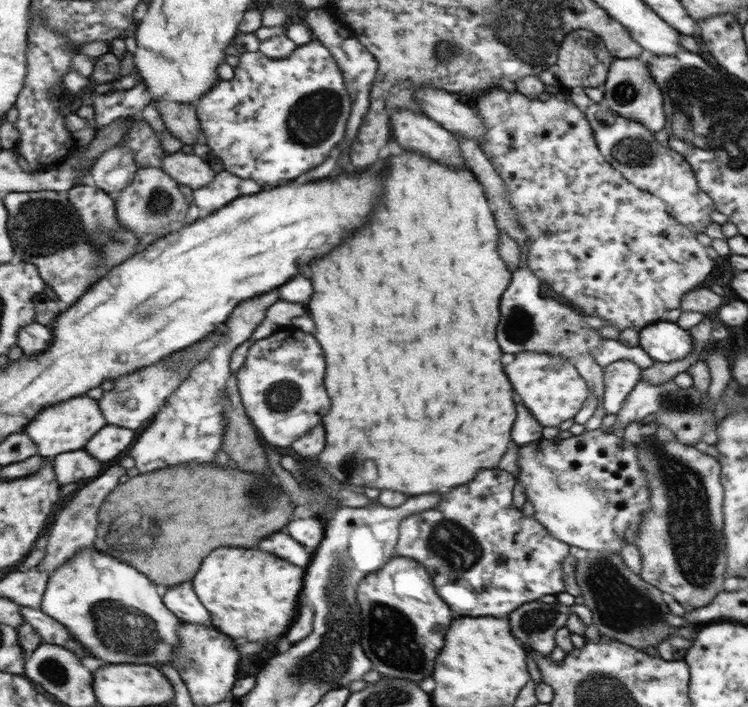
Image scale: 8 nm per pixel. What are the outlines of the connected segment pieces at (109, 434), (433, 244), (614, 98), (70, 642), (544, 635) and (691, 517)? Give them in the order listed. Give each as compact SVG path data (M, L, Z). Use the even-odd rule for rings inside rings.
M115 425L105 426L97 436L89 442L87 452L97 456L101 462L109 462L121 452L125 452L135 442L137 432L130 428L121 428Z
M403 152L403 154L399 154L399 156L389 156L387 162L389 162L387 174L383 176L383 180L385 180L383 192L385 192L385 194L381 196L379 206L377 206L377 208L373 210L373 214L369 216L369 222L365 222L365 224L361 226L361 230L355 232L355 236L349 236L347 240L343 240L341 246L335 248L335 252L331 252L329 256L325 256L325 258L321 258L321 260L317 260L317 262L313 264L315 296L313 296L313 300L311 300L311 310L313 310L311 316L315 318L315 322L317 322L317 326L319 326L317 332L315 332L315 336L321 340L321 348L325 348L325 360L329 360L329 376L325 376L325 384L329 384L329 396L333 396L333 408L329 408L331 412L327 412L327 414L321 418L321 425L324 427L325 444L319 460L324 474L337 478L339 482L347 482L347 484L344 484L346 487L353 484L355 487L367 486L367 488L377 488L377 490L399 490L401 494L409 494L409 496L441 492L441 488L443 488L443 492L447 492L449 486L459 486L459 484L467 484L469 480L473 480L473 476L477 474L477 470L481 470L481 468L495 468L497 462L499 462L499 458L503 456L507 444L509 444L509 430L511 430L511 424L513 424L513 420L515 420L515 404L513 404L513 390L511 390L511 386L509 386L509 382L507 382L507 378L505 378L505 374L503 374L503 370L501 370L501 364L499 364L501 350L499 350L499 346L497 346L497 342L495 342L495 326L497 326L497 322L499 322L499 312L497 312L497 308L499 308L499 306L497 306L497 302L499 302L500 298L499 294L503 293L503 290L505 290L505 287L509 284L513 271L508 268L508 265L505 264L503 257L499 253L500 234L497 232L497 228L495 228L495 224L493 224L493 216L491 216L491 212L489 212L489 208L487 208L487 204L485 204L483 190L481 190L481 186L477 184L475 176L473 176L467 168L451 168L451 170L449 170L449 168L437 164L437 162L431 162L431 160L427 160L427 158L419 156L419 154L415 154L415 152ZM365 472L367 472L367 476L369 476L371 480L363 480Z
M645 56L629 60L614 59L608 69L607 82L600 87L603 96L601 102L626 119L642 124L651 134L665 129L665 115L663 115L663 97L659 87L653 81L649 72L648 62Z
M21 607L20 612L23 618L25 618L26 623L35 626L45 643L59 645L72 650L76 652L79 658L89 658L89 662L91 662L91 664L89 664L91 668L89 668L89 670L93 673L95 670L99 670L99 666L103 666L101 660L89 656L89 654L79 646L79 642L71 636L69 630L67 630L59 620L55 620L55 618L44 614L40 609Z
M539 600L521 604L516 611L511 612L507 619L513 624L513 636L517 636L525 645L535 652L549 656L555 648L553 640L555 631L563 627L569 614L581 616L583 625L591 623L591 612L585 605L573 603L570 606L544 603Z
M654 434L645 436L639 444L639 461L648 477L651 490L649 511L641 519L635 546L639 552L643 581L670 594L684 608L701 608L711 603L717 592L724 590L728 555L723 537L723 488L720 484L720 464L716 458L697 452L695 447L680 441L657 441Z

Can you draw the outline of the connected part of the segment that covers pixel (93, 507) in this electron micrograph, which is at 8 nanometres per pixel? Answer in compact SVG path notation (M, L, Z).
M113 466L109 468L105 474L103 472L95 477L95 479L86 484L77 494L60 510L55 516L52 524L48 543L46 545L46 554L43 562L39 564L43 572L53 574L63 563L77 556L79 552L87 549L93 549L95 540L97 540L99 528L99 510L103 507L103 502L108 500L109 494L119 486L121 476L125 476L127 470L121 466Z

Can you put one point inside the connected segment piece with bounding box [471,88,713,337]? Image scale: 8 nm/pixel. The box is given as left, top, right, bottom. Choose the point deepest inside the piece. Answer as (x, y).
(614, 251)

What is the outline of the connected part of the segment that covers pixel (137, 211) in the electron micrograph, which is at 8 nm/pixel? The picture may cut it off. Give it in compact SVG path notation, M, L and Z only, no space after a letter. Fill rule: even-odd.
M155 167L140 168L134 181L115 195L117 204L117 216L120 224L127 226L131 232L137 235L159 234L158 239L189 226L187 220L191 203L187 202L187 196L179 190L179 182L163 169Z

